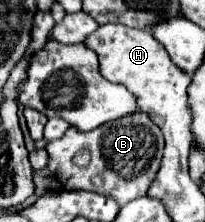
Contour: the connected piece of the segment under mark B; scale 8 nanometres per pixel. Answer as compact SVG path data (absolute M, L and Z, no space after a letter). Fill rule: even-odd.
M132 112L118 120L106 122L92 132L80 132L78 128L70 126L62 138L46 146L50 164L44 170L34 172L36 196L42 196L44 188L50 186L50 178L56 178L62 182L64 190L98 192L124 206L130 200L146 196L148 186L158 174L162 148L162 130L144 112Z

